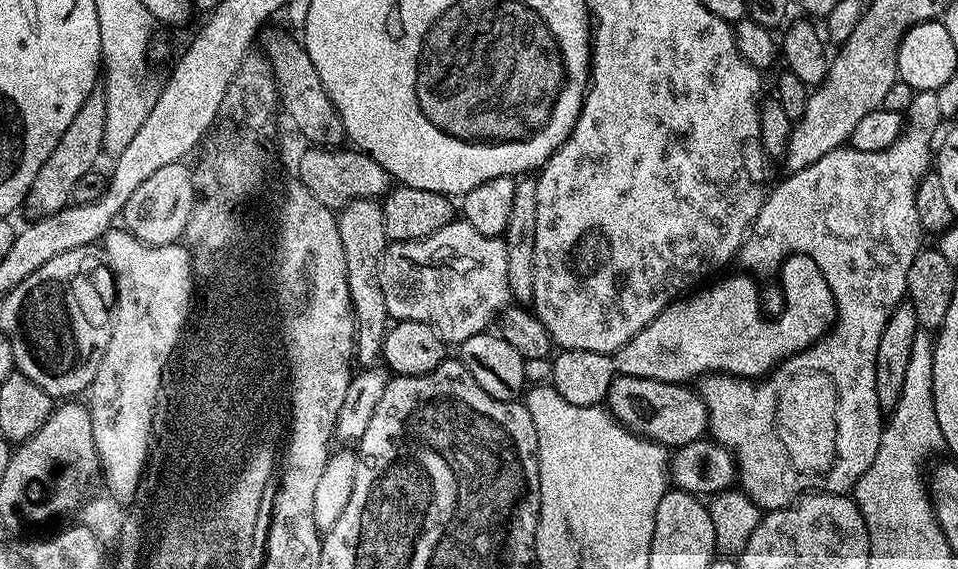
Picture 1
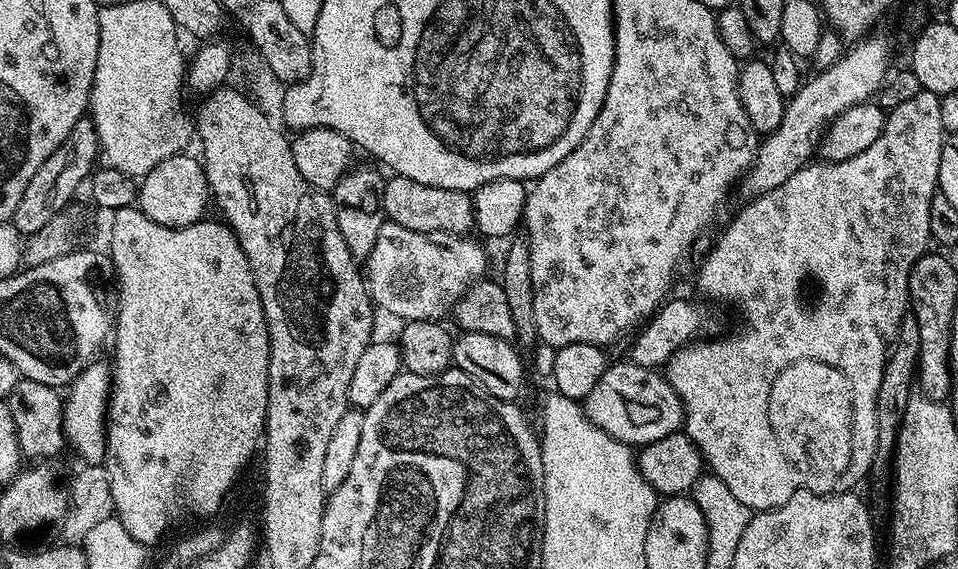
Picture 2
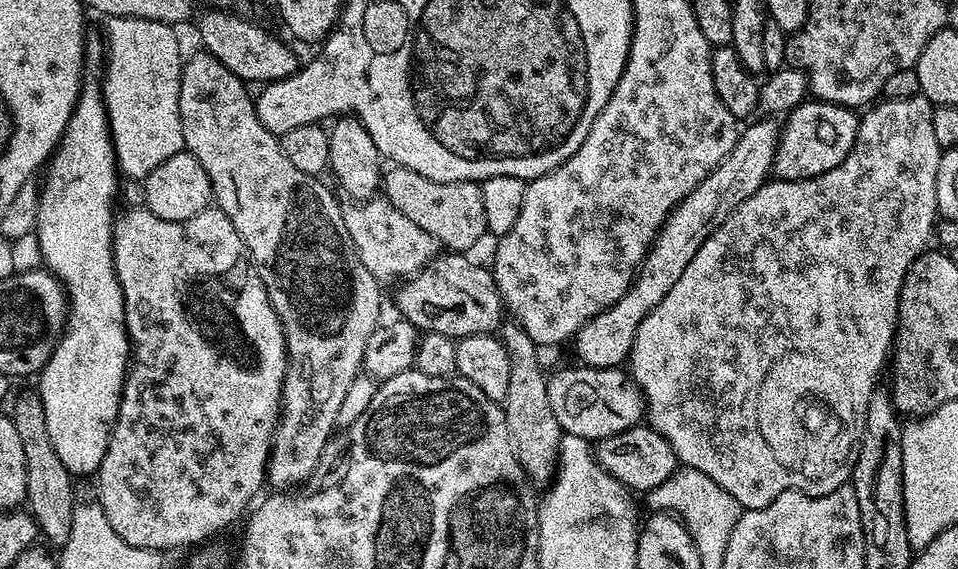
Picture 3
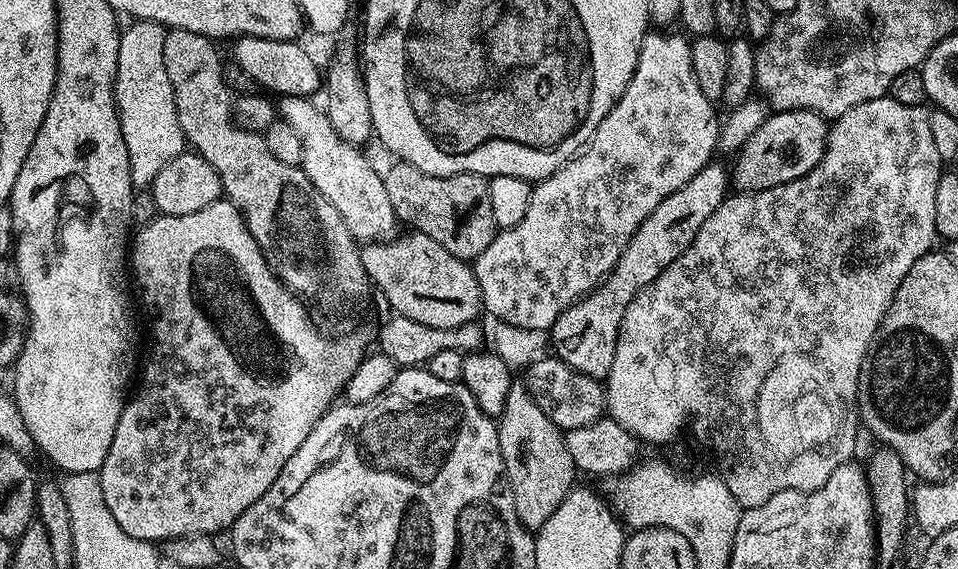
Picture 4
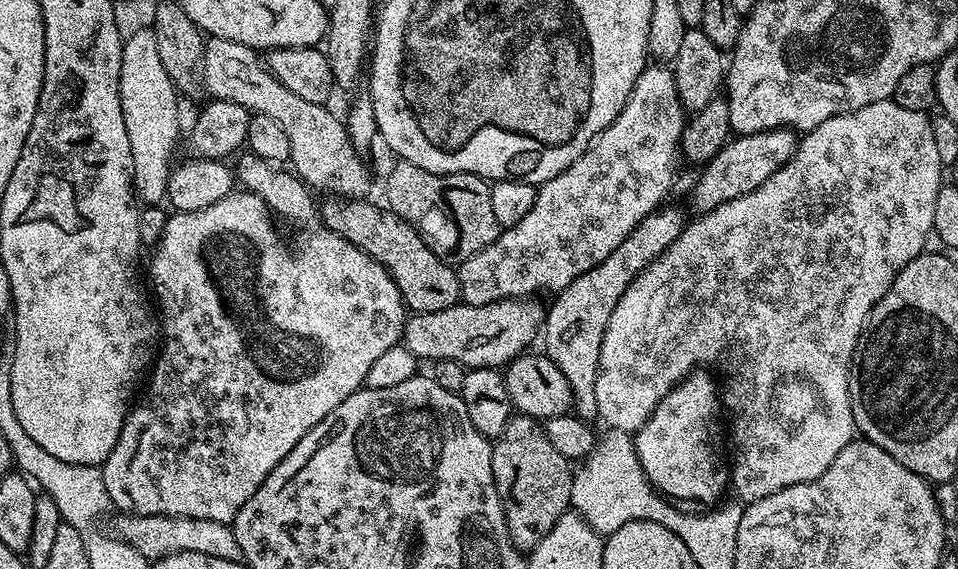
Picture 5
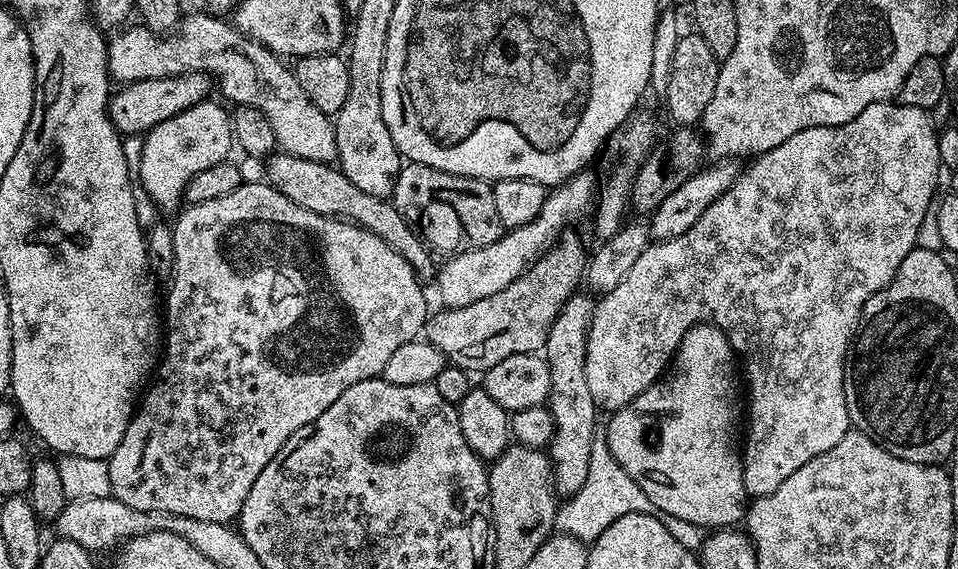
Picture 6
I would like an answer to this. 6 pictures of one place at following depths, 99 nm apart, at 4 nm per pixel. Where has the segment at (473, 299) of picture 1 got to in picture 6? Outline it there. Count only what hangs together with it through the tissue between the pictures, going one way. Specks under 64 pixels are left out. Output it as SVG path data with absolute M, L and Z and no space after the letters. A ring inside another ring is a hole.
M201 10L193 16L185 15L175 34L157 34L143 26L125 27L108 40L108 75L113 81L133 84L136 80L203 72L220 83L225 101L233 100L233 105L266 114L266 122L274 126L279 151L323 164L335 161L336 125L329 113L318 110L306 98L295 71L289 65L287 68L281 57L257 40L246 39L243 32L224 20L227 19Z

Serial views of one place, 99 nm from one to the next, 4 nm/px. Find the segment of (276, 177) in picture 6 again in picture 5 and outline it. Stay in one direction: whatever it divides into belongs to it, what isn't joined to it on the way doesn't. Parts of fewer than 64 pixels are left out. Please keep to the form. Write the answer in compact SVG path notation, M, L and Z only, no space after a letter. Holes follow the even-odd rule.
M328 198L319 205L318 216L323 227L346 238L366 254L370 254L394 278L409 313L437 312L461 303L460 278L449 261L432 250L397 212L371 204L371 199L346 200Z

